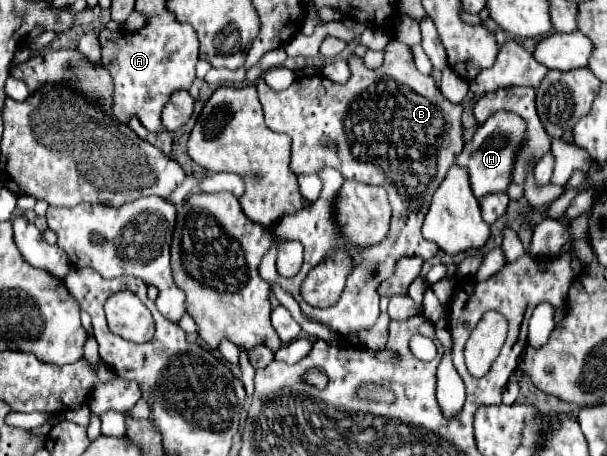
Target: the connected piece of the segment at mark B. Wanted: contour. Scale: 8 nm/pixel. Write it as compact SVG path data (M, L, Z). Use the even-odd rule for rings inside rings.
M394 40L394 44L388 44L384 64L376 70L366 68L362 58L350 54L350 80L344 86L334 86L330 82L326 82L326 86L318 86L318 74L298 78L282 92L272 90L262 78L256 84L266 126L292 138L290 168L294 174L314 174L324 168L318 172L318 178L322 180L320 196L302 210L284 214L274 222L274 238L296 240L304 246L302 270L292 278L280 276L276 270L278 244L274 244L260 262L260 276L266 282L276 282L286 292L290 292L306 318L326 324L340 336L348 336L350 332L368 330L374 326L376 318L380 316L380 296L376 292L376 286L380 286L380 282L392 274L394 262L398 258L420 256L424 260L430 260L438 252L438 246L434 246L434 242L422 238L420 226L430 206L432 194L464 146L460 122L462 108L458 104L450 104L442 96L432 76L418 72L410 54L412 52L406 44ZM342 176L348 180L386 188L394 216L388 236L378 246L370 246L366 250L352 248L352 244L342 238L339 228L336 228L334 220L330 218L334 194L338 194L338 186L344 182ZM339 248L352 254L358 266L354 274L350 274L346 288L334 306L326 309L312 307L303 301L300 284L310 268L314 268L318 262L322 262L322 258L327 258Z

